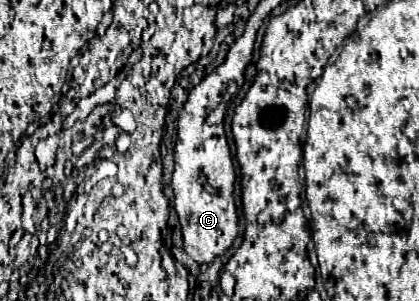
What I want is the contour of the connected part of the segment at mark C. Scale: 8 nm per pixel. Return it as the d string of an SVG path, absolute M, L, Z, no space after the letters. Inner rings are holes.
M247 21L245 33L231 45L223 65L215 69L215 77L205 77L197 87L191 89L183 113L177 121L171 187L175 193L175 211L183 233L183 251L199 265L211 263L215 257L223 255L233 245L239 233L239 225L237 225L239 219L233 201L235 169L227 147L227 137L223 131L223 124L207 125L207 117L219 105L219 99L227 83L243 81L243 73L251 61L253 43L259 27L261 27L259 21Z

